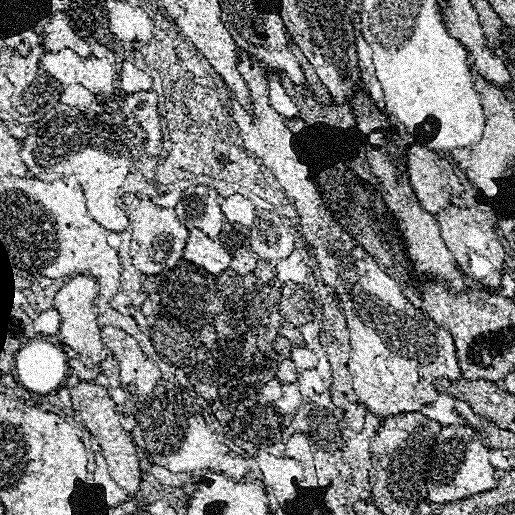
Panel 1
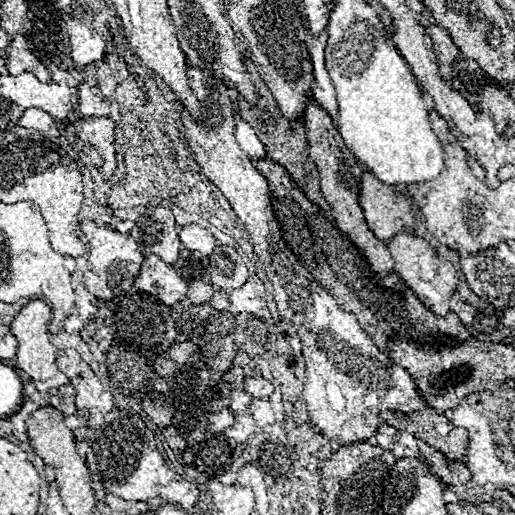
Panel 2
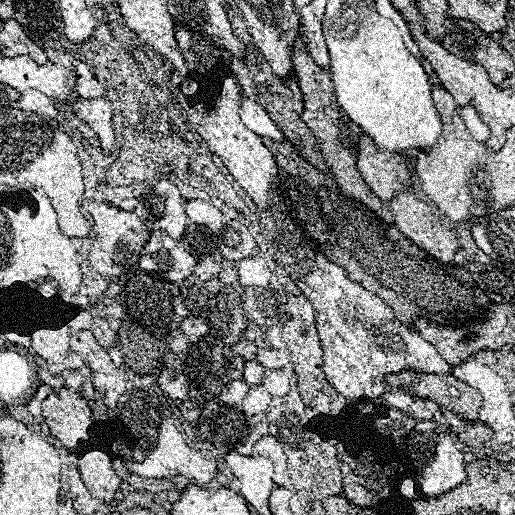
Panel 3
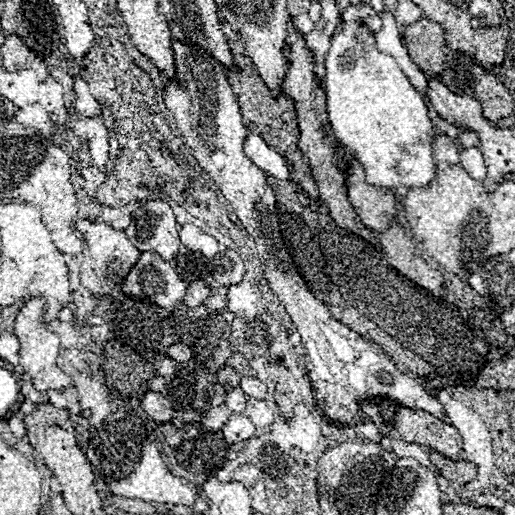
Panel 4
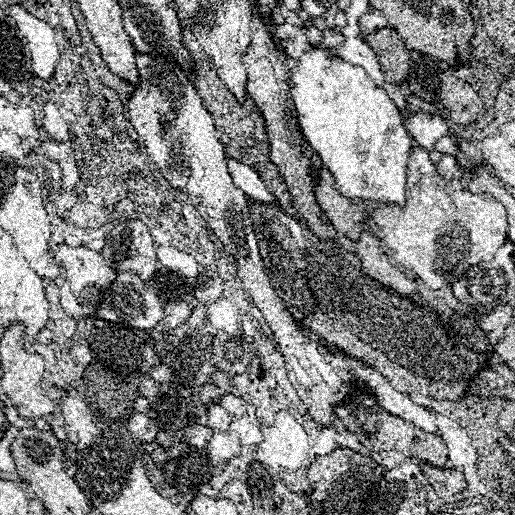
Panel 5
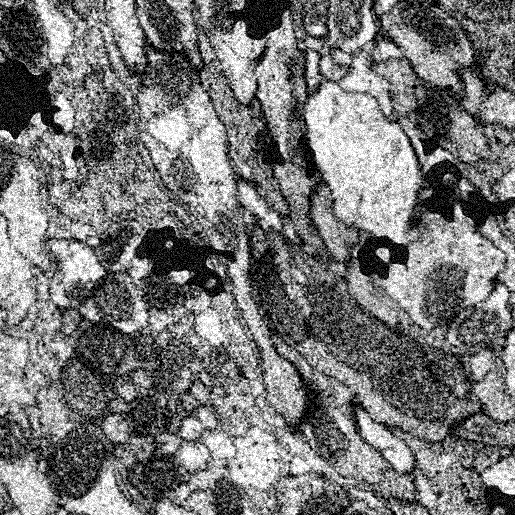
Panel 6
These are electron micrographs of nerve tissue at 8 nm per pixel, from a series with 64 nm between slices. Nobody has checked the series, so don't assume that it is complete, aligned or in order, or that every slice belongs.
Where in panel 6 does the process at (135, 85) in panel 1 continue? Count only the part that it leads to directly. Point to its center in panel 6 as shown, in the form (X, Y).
(63, 116)

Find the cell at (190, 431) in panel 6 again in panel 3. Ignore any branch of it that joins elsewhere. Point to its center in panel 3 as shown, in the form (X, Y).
(254, 372)

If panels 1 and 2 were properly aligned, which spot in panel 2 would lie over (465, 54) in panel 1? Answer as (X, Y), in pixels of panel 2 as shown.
(426, 88)

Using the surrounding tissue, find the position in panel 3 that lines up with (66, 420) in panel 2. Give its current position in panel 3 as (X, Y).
(82, 401)

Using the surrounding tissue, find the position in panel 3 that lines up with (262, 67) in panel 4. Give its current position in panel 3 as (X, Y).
(259, 38)

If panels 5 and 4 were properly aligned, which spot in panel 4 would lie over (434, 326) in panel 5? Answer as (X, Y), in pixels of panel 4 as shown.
(453, 317)

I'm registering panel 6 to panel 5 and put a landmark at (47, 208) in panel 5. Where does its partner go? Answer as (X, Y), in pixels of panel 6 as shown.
(47, 201)

